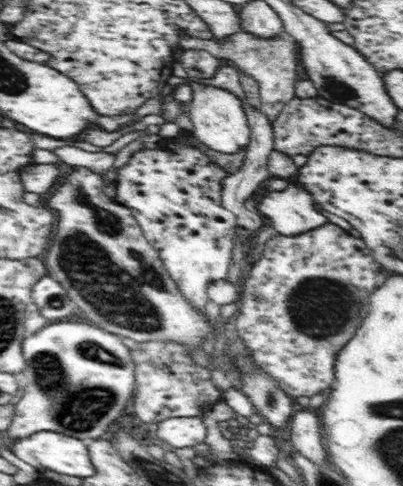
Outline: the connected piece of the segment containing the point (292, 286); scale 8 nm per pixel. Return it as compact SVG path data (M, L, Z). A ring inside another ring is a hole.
M324 224L322 228L297 235L282 235L268 239L262 250L262 257L254 263L250 273L239 282L241 296L237 303L238 316L234 318L233 332L244 341L246 348L252 351L254 362L266 371L278 383L279 388L288 396L320 396L326 394L334 380L334 360L338 350L354 336L356 328L362 322L368 310L368 300L360 300L356 292L336 280L324 276L314 276L314 268L322 262L318 258L320 248L362 248L360 240L348 236L342 228L334 224Z

